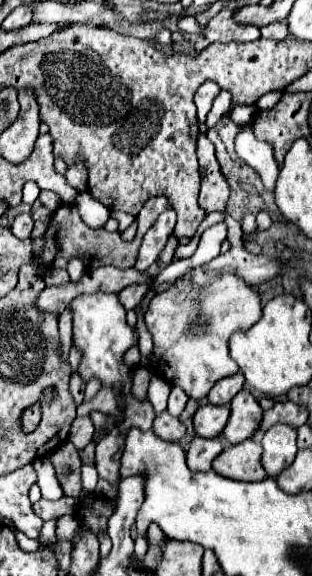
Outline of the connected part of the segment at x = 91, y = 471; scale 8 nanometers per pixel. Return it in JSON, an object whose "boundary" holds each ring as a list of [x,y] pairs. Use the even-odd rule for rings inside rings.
{"boundary":[[[83,465],[81,475],[85,479],[85,491],[95,491],[95,485],[97,485],[97,479],[99,479],[95,465]]]}

